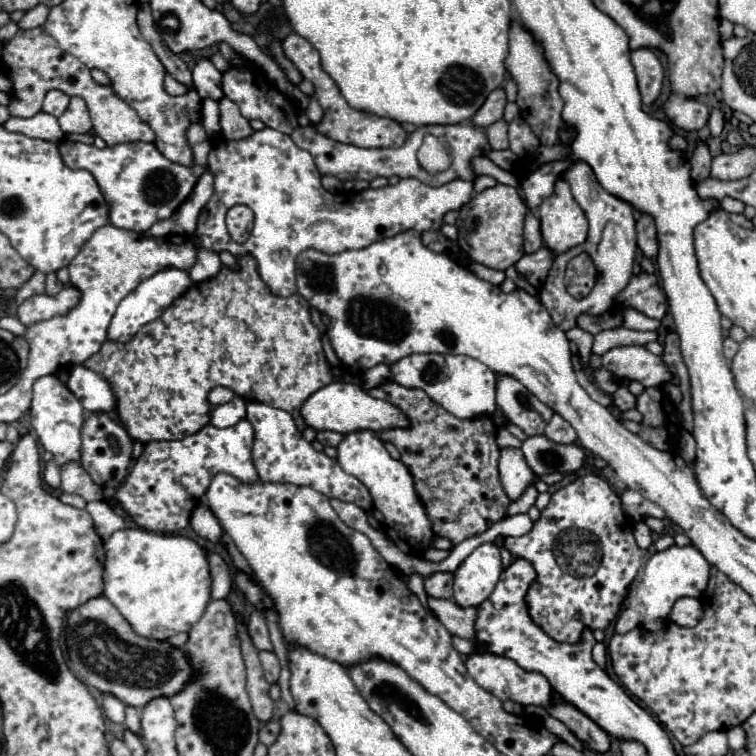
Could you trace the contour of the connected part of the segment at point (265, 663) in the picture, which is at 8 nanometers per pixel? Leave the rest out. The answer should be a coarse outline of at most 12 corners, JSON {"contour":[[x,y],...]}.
{"contour":[[260,652],[264,678],[274,684],[280,662],[274,652]]}

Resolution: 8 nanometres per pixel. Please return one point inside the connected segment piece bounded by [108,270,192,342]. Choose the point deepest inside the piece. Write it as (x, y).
(153, 296)

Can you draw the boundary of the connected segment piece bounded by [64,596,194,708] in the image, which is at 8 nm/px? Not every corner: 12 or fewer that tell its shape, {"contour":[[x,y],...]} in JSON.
{"contour":[[104,596],[68,616],[68,668],[138,708],[194,666]]}

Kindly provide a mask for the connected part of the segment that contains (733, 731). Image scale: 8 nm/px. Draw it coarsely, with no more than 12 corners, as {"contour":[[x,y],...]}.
{"contour":[[740,726],[730,728],[728,744],[732,750],[746,748],[746,734]]}

